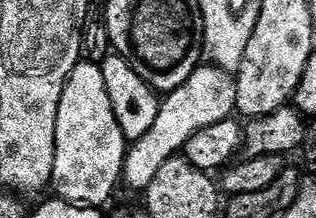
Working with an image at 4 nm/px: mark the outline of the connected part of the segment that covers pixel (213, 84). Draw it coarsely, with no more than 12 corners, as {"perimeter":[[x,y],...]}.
{"perimeter":[[197,66],[129,145],[123,185],[147,191],[194,132],[233,117],[233,75]]}

